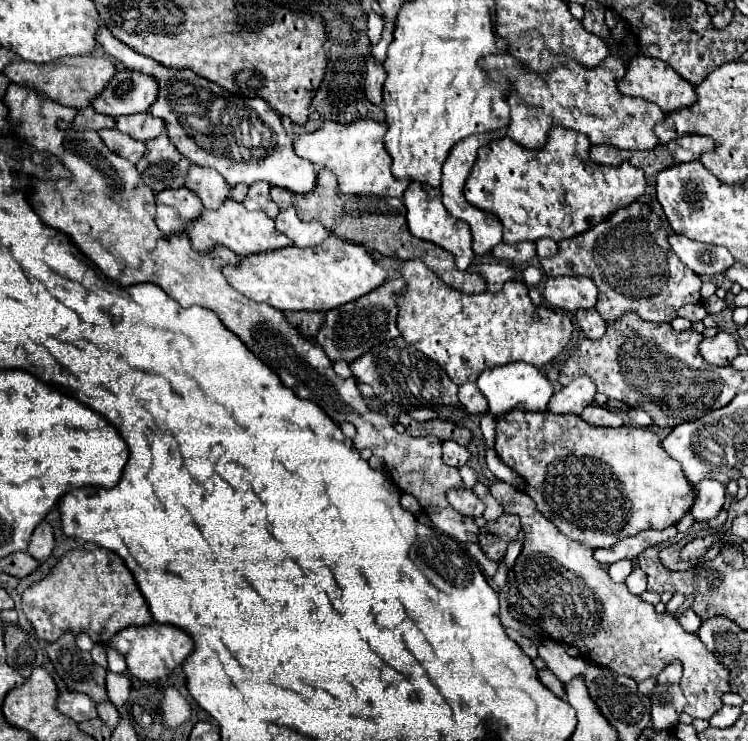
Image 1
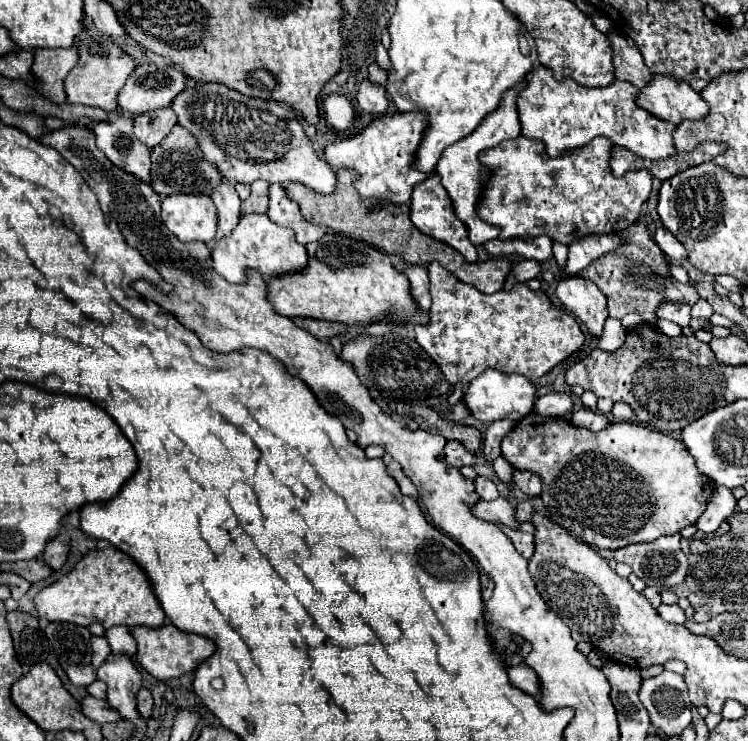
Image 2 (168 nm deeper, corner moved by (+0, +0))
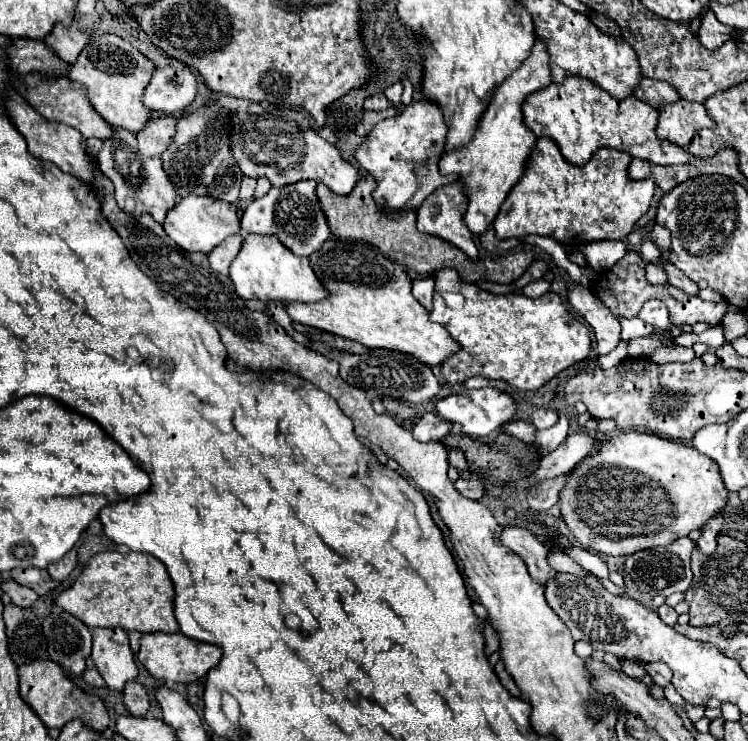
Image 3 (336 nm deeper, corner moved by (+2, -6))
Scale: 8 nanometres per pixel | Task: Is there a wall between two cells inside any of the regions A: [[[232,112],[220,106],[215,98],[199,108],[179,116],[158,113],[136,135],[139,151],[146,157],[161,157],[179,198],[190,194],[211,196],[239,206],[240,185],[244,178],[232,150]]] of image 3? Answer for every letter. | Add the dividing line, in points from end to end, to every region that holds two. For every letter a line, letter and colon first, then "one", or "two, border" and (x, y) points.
A: two, border (177, 116), (172, 142), (159, 156)

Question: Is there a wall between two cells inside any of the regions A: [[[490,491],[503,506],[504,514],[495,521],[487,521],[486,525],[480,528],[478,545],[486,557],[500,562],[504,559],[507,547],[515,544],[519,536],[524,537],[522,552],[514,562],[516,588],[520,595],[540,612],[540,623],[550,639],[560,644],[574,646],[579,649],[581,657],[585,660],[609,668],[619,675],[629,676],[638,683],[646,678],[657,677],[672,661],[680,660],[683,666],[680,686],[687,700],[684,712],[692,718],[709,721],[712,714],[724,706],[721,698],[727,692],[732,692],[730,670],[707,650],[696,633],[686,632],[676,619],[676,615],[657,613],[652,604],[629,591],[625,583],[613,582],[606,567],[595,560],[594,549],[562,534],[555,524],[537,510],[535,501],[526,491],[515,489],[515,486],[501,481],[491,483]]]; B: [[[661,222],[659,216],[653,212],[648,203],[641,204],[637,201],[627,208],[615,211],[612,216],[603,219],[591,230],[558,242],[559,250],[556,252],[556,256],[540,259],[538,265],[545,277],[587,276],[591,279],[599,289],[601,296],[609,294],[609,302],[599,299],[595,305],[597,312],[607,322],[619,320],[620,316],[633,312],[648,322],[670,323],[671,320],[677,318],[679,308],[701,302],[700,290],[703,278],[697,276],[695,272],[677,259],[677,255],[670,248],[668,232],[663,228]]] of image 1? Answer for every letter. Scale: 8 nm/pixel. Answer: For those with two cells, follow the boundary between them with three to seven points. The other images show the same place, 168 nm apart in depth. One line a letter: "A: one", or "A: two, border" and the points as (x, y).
A: two, border (504, 513), (515, 513), (519, 517), (521, 534)
B: one

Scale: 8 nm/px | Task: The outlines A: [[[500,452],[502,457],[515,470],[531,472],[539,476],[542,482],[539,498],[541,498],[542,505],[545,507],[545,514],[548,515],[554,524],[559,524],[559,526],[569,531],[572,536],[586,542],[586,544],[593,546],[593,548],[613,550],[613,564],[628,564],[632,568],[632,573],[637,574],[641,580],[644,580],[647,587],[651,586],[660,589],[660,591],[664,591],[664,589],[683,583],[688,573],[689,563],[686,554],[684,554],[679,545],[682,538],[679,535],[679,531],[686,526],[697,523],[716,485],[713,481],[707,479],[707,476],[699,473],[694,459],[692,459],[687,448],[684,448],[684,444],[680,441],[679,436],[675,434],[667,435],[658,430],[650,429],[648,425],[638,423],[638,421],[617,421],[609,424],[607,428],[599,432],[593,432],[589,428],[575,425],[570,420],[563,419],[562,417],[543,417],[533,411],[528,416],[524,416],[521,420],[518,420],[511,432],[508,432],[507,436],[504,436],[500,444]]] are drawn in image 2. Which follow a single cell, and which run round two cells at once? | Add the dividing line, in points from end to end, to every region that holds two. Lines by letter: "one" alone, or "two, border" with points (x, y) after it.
A: two, border (678, 533), (660, 535), (650, 541), (628, 543), (613, 551)

